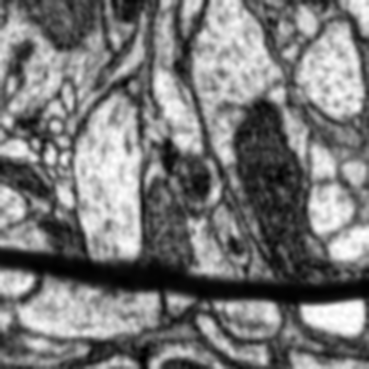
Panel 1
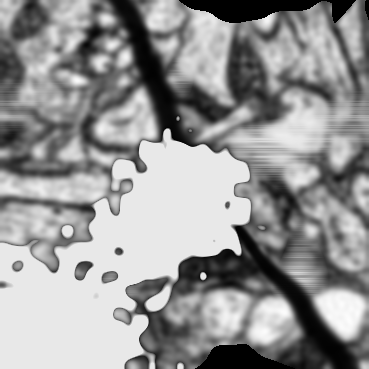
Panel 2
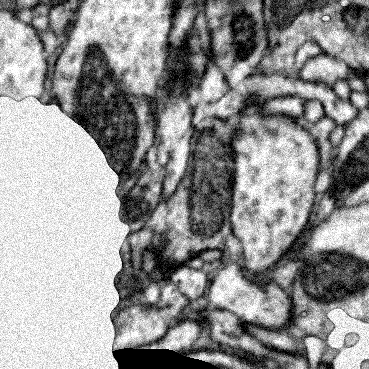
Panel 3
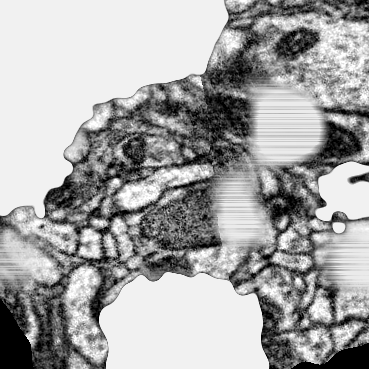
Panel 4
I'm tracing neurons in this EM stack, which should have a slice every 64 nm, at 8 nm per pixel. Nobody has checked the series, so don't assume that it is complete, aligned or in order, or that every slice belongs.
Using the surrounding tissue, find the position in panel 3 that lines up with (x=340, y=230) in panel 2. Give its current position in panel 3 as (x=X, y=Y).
(x=149, y=318)

